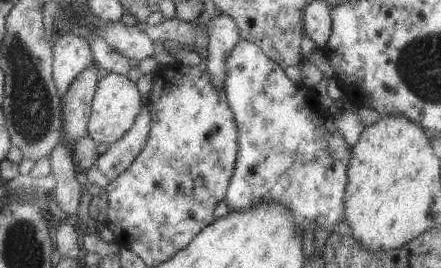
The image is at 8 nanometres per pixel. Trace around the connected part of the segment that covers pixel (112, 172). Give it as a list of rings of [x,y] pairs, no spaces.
[[[142,103],[133,125],[115,143],[109,144],[103,154],[99,154],[92,166],[85,172],[87,183],[101,188],[115,179],[139,155],[150,130],[150,111],[147,103]]]

